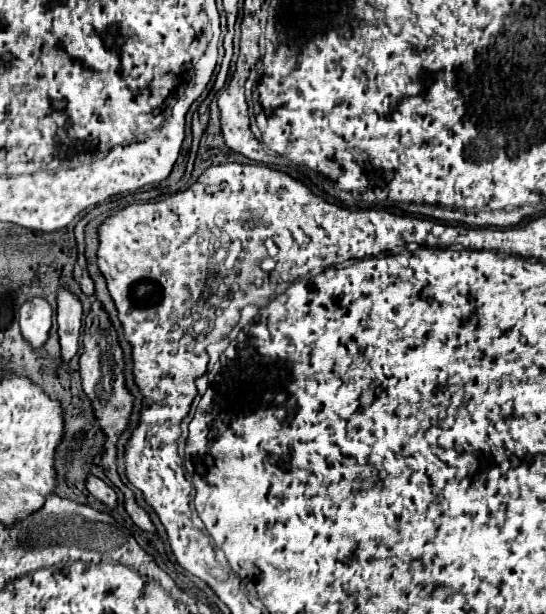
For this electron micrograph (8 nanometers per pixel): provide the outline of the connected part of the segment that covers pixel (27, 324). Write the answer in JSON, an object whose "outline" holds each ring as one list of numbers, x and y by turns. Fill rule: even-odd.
{"outline":[[34,297,20,307,20,333,28,345,38,351,48,341,52,327,52,307,48,301]]}

